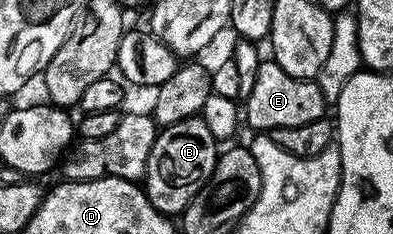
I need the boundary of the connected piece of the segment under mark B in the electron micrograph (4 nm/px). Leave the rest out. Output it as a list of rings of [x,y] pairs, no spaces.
[[[201,117],[177,121],[173,125],[162,128],[153,141],[153,149],[149,153],[147,174],[141,183],[147,193],[147,200],[168,217],[182,216],[184,209],[197,197],[197,193],[209,181],[215,172],[215,163],[221,154],[213,133],[209,133],[209,125]]]

